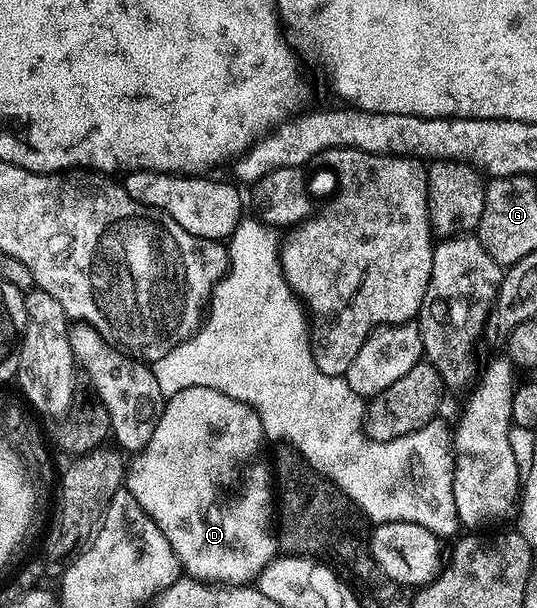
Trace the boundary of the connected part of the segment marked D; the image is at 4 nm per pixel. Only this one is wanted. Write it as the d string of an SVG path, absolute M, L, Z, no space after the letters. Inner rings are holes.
M191 387L182 389L171 396L164 404L158 425L154 429L154 437L135 456L136 459L126 467L126 489L142 505L144 512L158 525L158 529L170 541L170 549L180 559L180 566L191 578L203 579L205 583L217 585L248 585L259 580L262 569L278 555L278 539L274 534L274 476L270 470L269 460L264 459L266 440L262 421L258 413L242 401L234 401L234 397L226 397L226 393L218 393L218 389L209 387Z

